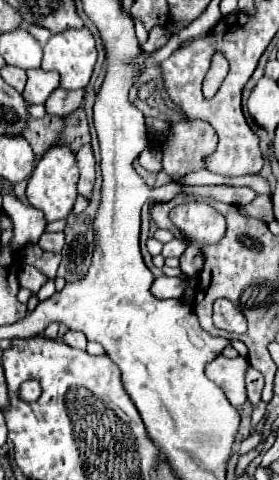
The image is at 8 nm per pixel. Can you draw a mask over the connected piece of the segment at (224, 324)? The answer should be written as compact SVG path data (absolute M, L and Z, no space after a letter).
M228 299L216 301L216 305L214 305L214 325L219 329L237 334L243 334L247 331L246 319L244 319L242 311Z

